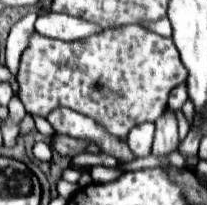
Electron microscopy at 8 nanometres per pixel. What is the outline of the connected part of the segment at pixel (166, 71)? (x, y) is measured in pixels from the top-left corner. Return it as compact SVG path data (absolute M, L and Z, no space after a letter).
M126 25L106 29L100 35L88 37L84 43L66 43L38 35L36 31L28 39L28 47L20 57L18 69L18 97L30 115L46 117L56 107L70 107L82 115L92 117L104 125L118 139L126 139L128 131L140 123L154 121L154 111L168 109L168 93L186 81L186 67L182 67L178 49L172 37L160 37L146 31L140 25Z

